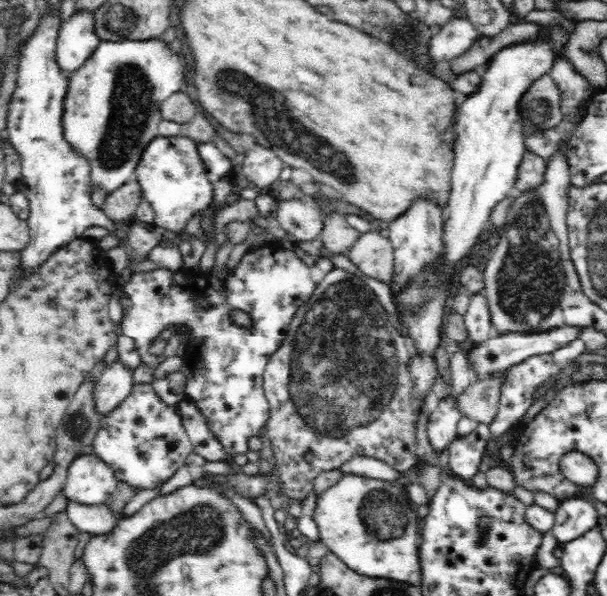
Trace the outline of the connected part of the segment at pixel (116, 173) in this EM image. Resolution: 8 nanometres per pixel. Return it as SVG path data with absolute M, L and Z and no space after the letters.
M159 38L148 39L146 41L117 39L116 41L100 41L97 43L96 49L88 56L88 59L75 71L69 75L69 85L66 97L64 97L64 136L68 142L74 144L74 148L78 148L80 154L86 156L90 160L92 166L92 191L102 189L106 193L116 189L119 185L126 183L133 178L133 171L137 161L140 159L141 151L144 146L153 138L159 135L159 123L163 120L161 114L161 103L172 95L175 91L180 91L182 85L185 84L187 71L185 69L180 54L176 54L168 44Z

